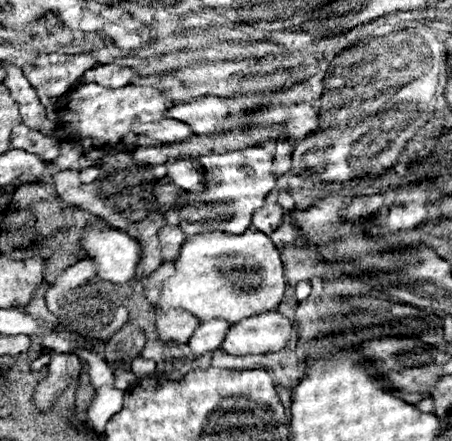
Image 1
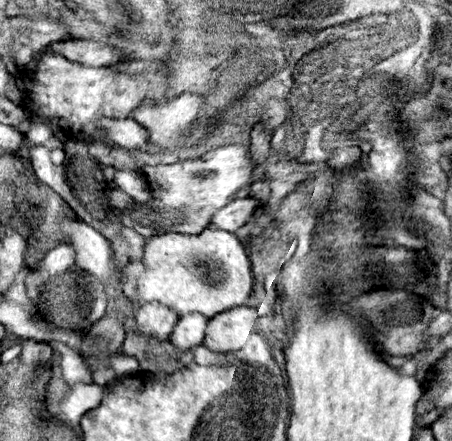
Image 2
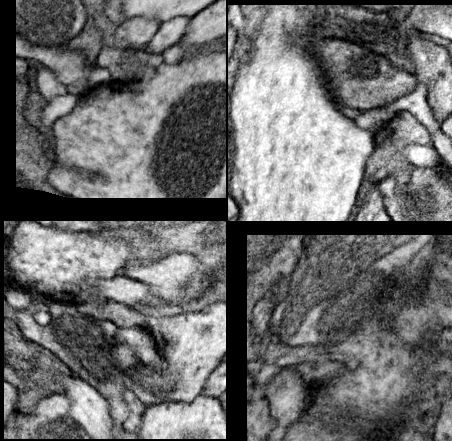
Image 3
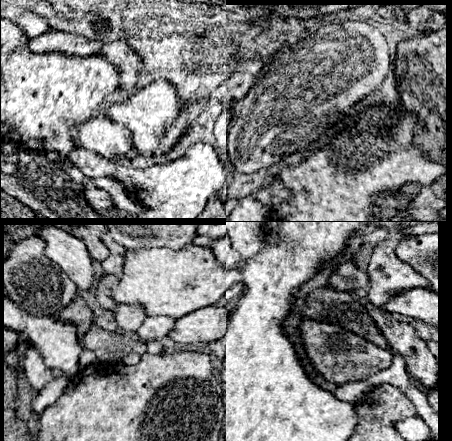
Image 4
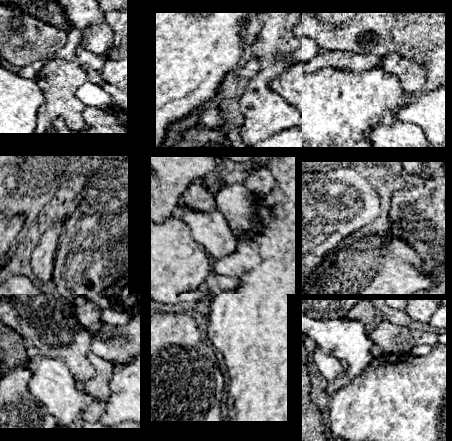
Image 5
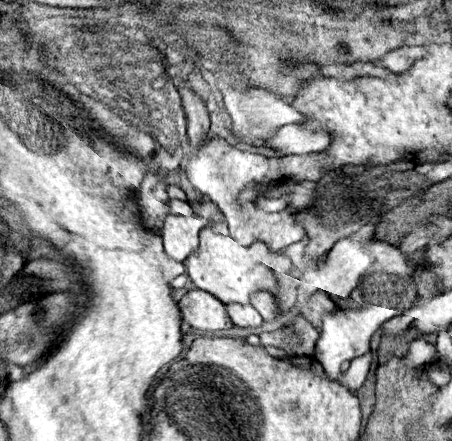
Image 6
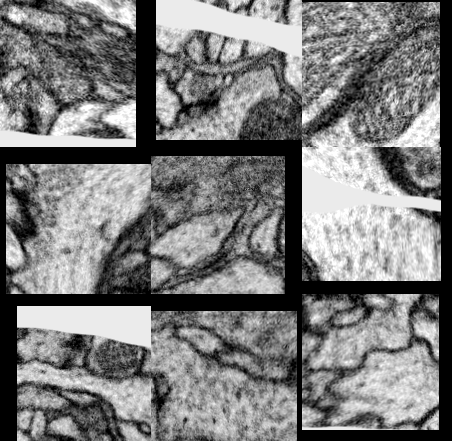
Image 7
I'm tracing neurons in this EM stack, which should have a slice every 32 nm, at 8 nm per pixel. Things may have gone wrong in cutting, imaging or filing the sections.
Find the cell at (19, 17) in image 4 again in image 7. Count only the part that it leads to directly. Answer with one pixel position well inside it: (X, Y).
(207, 342)

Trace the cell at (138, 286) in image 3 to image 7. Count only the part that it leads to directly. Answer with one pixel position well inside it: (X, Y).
(155, 273)

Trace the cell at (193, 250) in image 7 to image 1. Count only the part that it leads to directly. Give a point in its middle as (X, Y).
(199, 116)

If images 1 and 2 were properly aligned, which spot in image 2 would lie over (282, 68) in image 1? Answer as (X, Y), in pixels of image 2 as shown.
(254, 62)

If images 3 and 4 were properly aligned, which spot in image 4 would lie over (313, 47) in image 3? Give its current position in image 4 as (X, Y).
(287, 330)

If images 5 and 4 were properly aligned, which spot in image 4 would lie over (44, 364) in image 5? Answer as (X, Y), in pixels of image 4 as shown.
(61, 236)

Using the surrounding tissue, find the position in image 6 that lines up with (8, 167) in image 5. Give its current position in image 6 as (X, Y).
(250, 49)

